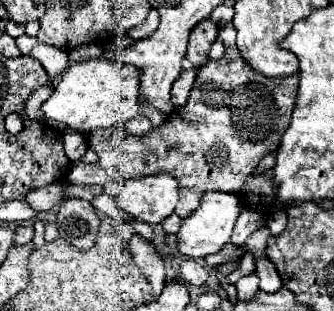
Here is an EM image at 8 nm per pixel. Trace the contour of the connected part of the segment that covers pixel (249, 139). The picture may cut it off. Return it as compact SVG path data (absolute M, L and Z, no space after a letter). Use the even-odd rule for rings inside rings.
M231 23L219 27L219 37L225 43L225 55L217 61L209 61L197 71L195 85L191 89L189 101L183 109L171 111L163 125L153 127L153 131L147 137L131 137L121 135L117 129L97 129L87 133L89 149L93 149L99 157L95 165L73 165L69 173L71 183L97 183L105 185L111 180L128 180L157 175L157 173L169 173L175 175L179 181L179 203L175 213L183 219L189 217L197 207L203 193L209 191L225 191L225 193L237 193L243 187L243 181L251 175L251 171L257 167L257 163L267 155L277 151L281 143L283 131L289 127L291 111L295 105L297 95L297 83L299 77L283 77L283 79L267 79L259 73L255 73L241 57L237 45L235 45L235 27Z

